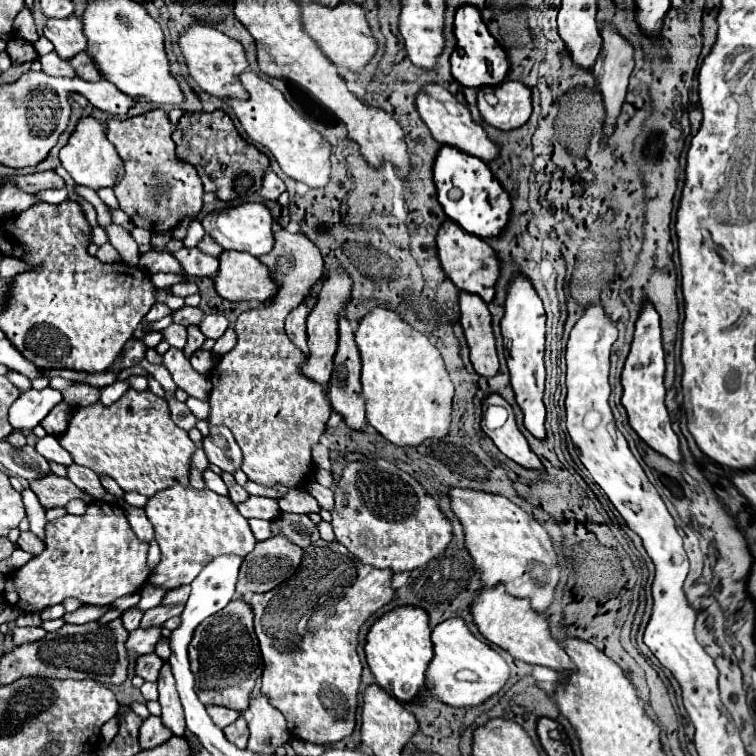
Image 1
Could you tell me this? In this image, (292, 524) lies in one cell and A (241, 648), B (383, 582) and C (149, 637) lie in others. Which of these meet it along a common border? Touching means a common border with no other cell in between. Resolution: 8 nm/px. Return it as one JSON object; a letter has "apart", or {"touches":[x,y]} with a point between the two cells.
{"A":"apart","B":{"touches":[312,544]},"C":"apart"}

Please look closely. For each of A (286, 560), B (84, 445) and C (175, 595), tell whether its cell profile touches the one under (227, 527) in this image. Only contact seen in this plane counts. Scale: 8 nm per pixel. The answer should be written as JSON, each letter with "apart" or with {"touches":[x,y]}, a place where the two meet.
{"A":{"touches":[251,551]},"B":{"touches":[168,487]},"C":{"touches":[178,586]}}

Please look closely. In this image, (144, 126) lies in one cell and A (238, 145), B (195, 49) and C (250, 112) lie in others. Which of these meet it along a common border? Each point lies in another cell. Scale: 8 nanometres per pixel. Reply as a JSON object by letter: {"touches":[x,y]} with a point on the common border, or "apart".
{"A":{"touches":[186,161]},"B":"apart","C":"apart"}

